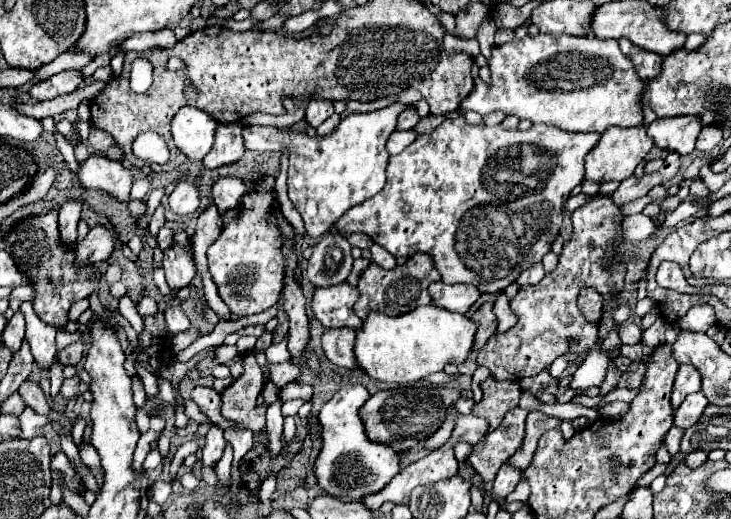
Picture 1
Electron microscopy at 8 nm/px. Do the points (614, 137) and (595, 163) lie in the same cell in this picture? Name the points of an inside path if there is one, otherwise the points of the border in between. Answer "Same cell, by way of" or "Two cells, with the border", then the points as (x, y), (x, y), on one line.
Same cell, by way of (600, 151)

